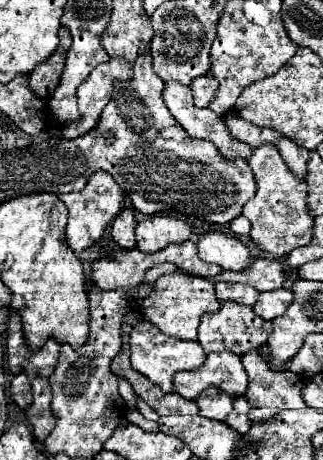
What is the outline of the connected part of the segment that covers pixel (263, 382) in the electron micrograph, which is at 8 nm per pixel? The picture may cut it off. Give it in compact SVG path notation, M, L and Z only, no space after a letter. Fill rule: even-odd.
M249 350L247 354L243 354L241 362L243 362L243 366L247 370L247 376L249 376L249 388L247 388L245 396L249 398L249 402L253 406L253 410L249 414L249 418L253 422L265 422L269 418L275 418L281 410L301 410L301 408L307 408L307 404L303 400L303 394L301 394L303 378L299 374L293 374L289 370L285 370L285 372L269 370L265 360L255 350Z

